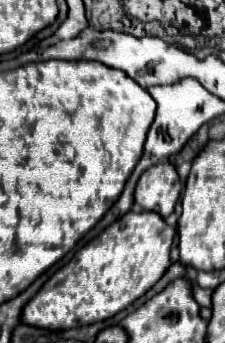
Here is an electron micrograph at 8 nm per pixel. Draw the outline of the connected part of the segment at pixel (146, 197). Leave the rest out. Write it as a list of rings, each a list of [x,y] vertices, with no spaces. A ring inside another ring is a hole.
[[[165,161],[149,167],[149,171],[139,177],[135,189],[135,203],[139,203],[147,211],[155,211],[167,217],[173,213],[181,189],[183,185],[175,165]]]

